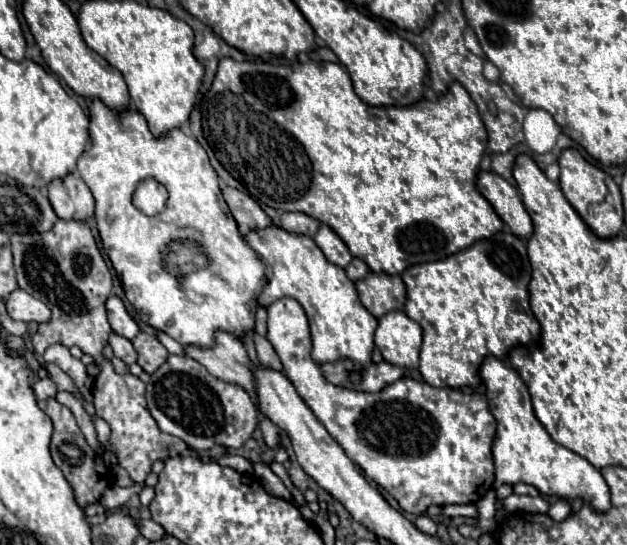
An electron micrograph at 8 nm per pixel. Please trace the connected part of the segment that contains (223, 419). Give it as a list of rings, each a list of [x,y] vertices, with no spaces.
[[[170,355],[168,361],[150,375],[146,399],[158,427],[164,433],[180,437],[196,451],[206,451],[214,445],[238,449],[252,437],[258,423],[256,405],[242,387],[210,375],[188,355]]]

